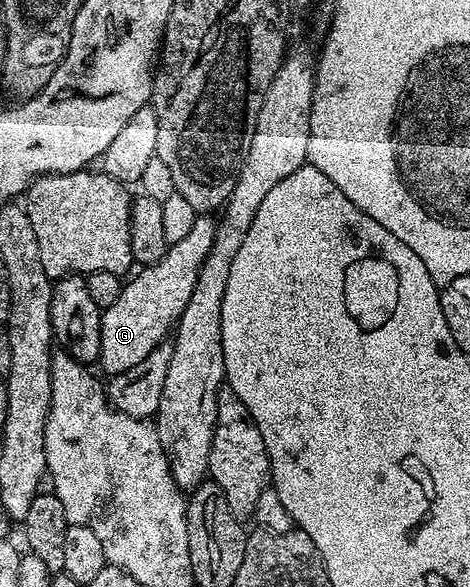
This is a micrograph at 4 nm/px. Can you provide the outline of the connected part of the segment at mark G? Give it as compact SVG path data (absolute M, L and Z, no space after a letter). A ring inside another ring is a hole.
M196 217L193 228L189 228L181 240L170 243L157 264L142 267L136 278L128 277L117 304L102 311L98 365L103 366L107 376L129 372L129 368L141 364L153 348L164 345L166 338L163 337L174 331L181 312L185 312L185 304L189 304L189 296L193 296L197 276L201 276L209 248L213 248L216 225L214 217Z

